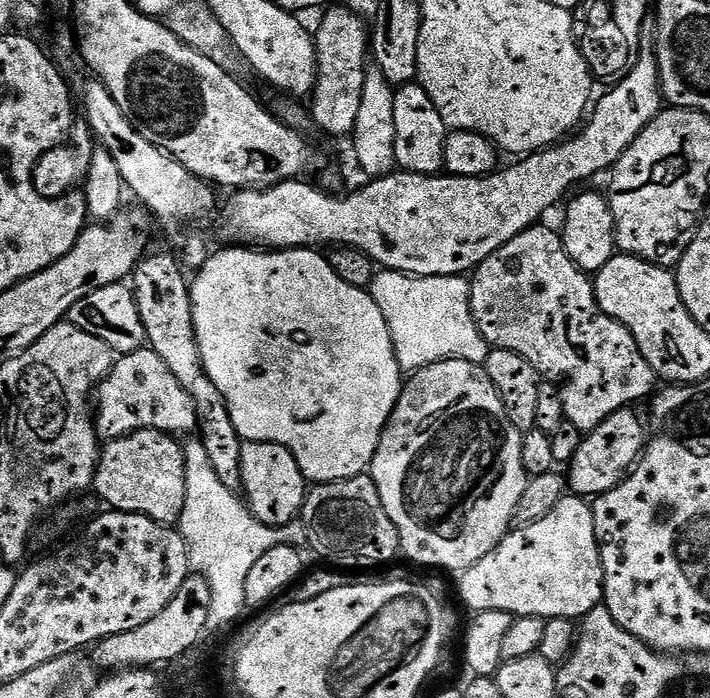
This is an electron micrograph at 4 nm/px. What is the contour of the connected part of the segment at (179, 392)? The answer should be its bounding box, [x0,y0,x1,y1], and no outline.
[94,346,197,442]

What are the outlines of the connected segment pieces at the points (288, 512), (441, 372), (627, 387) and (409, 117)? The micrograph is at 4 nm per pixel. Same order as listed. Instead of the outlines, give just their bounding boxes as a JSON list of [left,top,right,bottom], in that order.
[[242,442,306,529],[370,360,529,574],[470,226,658,434],[394,82,449,176]]

